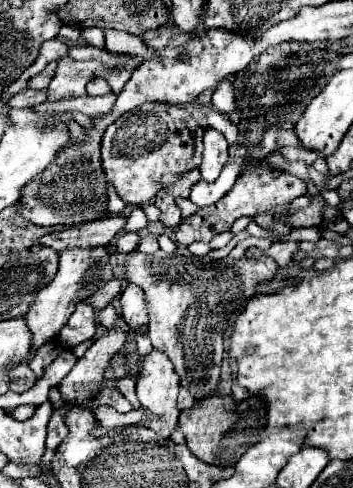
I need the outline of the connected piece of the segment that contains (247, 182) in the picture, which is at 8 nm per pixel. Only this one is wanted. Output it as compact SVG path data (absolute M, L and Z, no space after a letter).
M261 165L259 169L251 169L251 173L241 173L235 181L235 185L231 187L231 191L227 195L223 195L215 205L203 207L197 213L183 217L181 225L175 231L175 239L179 245L191 245L195 241L203 241L209 243L217 233L231 229L231 225L243 217L243 215L257 215L257 213L265 213L283 205L289 205L293 199L297 199L299 195L305 195L307 185L289 173L281 173L275 169L267 169L265 165Z

